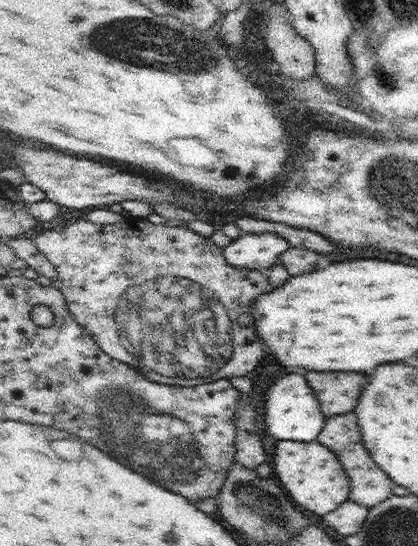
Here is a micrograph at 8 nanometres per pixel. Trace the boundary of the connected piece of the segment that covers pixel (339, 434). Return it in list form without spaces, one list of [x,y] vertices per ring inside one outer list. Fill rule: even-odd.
[[[356,413],[350,415],[340,415],[340,417],[332,417],[324,429],[324,433],[320,435],[320,441],[324,445],[328,445],[346,465],[350,477],[354,479],[351,499],[367,505],[370,509],[376,505],[383,504],[387,499],[392,497],[392,477],[374,461],[372,453],[368,451],[364,437],[362,437],[362,429],[360,429],[360,417]]]

